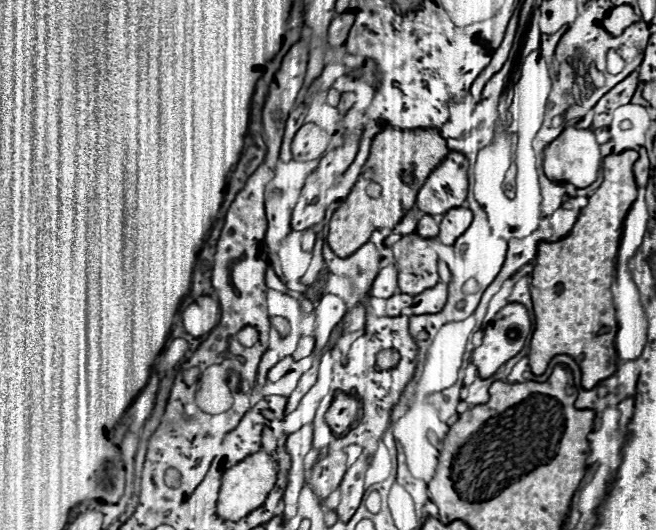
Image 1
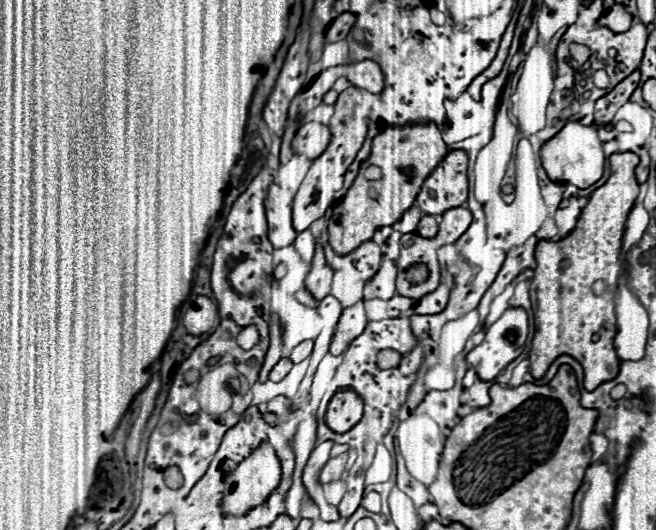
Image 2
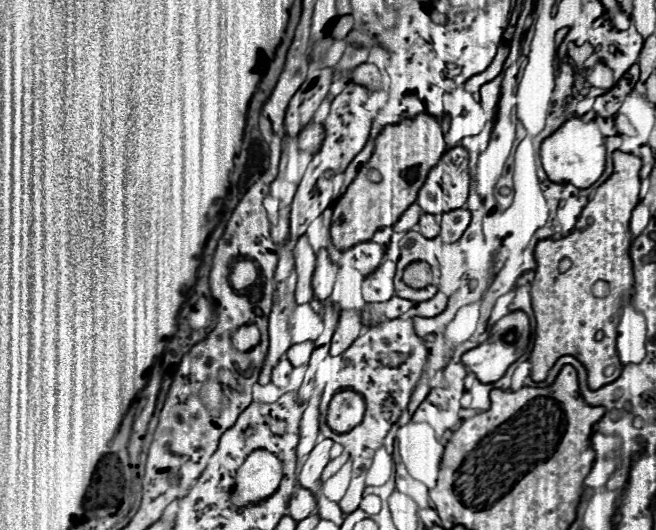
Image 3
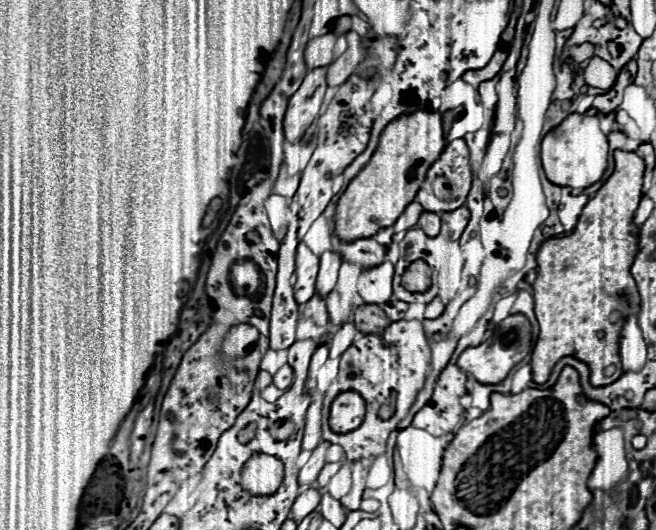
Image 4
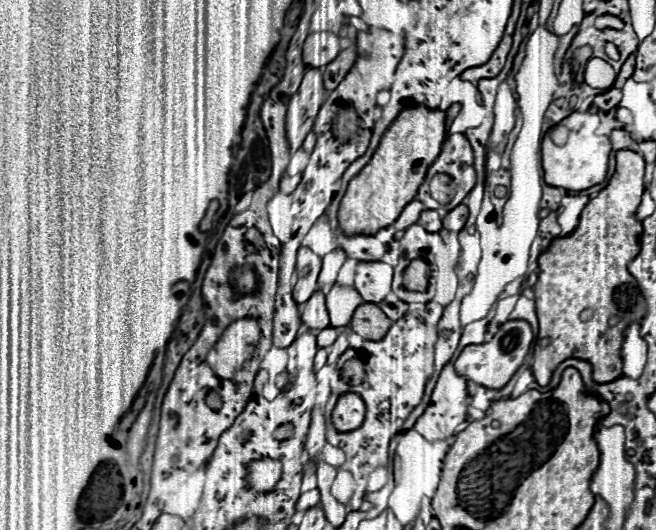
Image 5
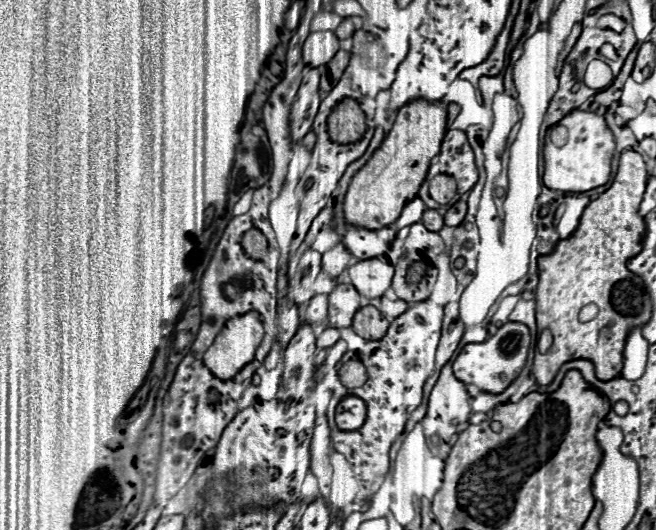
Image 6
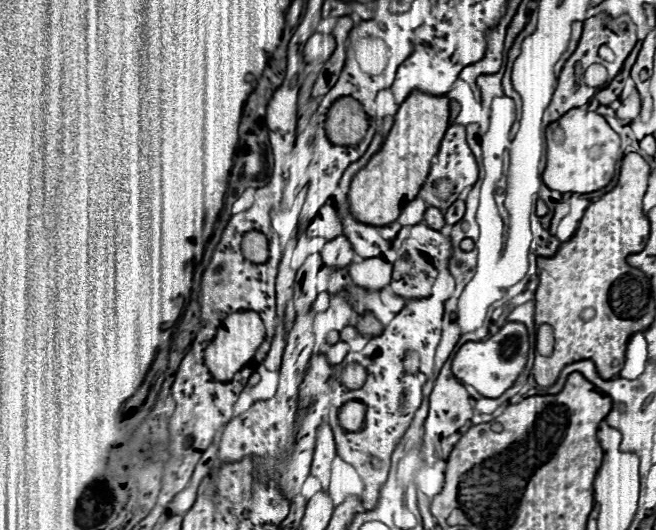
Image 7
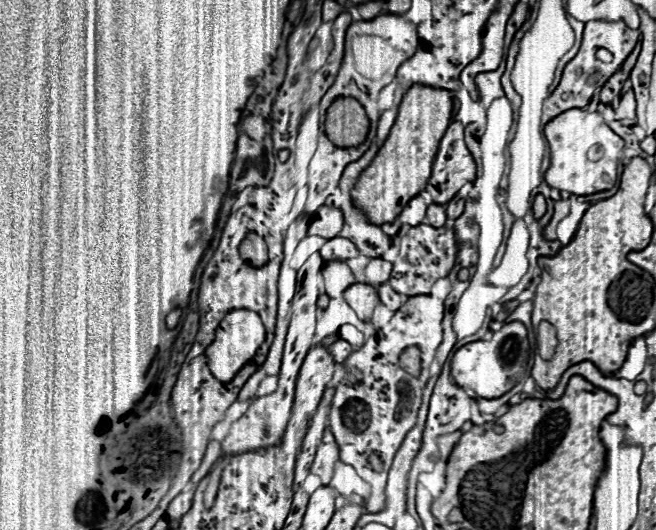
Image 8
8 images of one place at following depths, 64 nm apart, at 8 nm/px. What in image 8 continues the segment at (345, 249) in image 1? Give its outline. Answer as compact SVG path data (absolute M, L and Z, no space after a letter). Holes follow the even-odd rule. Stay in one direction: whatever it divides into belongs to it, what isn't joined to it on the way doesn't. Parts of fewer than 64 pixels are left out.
M414 84L402 98L396 122L384 142L384 146L378 150L374 160L364 168L364 172L358 176L354 190L352 190L352 202L358 210L364 212L364 216L372 224L388 224L392 222L404 206L418 196L428 184L430 168L434 162L434 156L438 152L440 140L450 124L452 118L452 96L450 92L436 90L436 88L424 88L420 84Z

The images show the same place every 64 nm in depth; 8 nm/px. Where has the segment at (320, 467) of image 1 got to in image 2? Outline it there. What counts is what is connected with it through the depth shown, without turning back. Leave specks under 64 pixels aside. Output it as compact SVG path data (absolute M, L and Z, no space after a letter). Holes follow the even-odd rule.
M340 454L340 456L330 458L330 460L324 464L324 468L320 470L320 474L318 474L318 482L322 482L322 484L330 484L330 482L338 480L338 478L342 476L342 472L344 472L346 458L348 458L348 454Z

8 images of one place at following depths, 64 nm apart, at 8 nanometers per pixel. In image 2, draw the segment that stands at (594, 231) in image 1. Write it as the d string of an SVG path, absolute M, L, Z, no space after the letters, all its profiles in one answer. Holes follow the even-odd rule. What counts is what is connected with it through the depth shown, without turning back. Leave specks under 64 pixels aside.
M634 152L612 154L610 178L604 186L590 194L588 204L576 222L576 228L558 242L540 240L536 246L536 268L530 282L532 310L536 320L536 334L530 350L530 374L542 378L548 366L562 354L570 354L584 368L584 388L594 390L602 382L614 380L620 360L614 350L616 316L614 316L614 288L622 276L624 264L620 260L624 222L638 196L638 182L634 168L638 156ZM568 260L566 268L560 268ZM602 282L602 294L594 292L594 284Z

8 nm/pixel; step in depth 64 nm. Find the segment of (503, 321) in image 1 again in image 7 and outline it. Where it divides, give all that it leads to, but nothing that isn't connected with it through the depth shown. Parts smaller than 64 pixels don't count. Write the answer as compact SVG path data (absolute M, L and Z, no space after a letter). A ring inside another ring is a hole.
M508 322L498 330L498 334L490 336L488 340L466 342L452 360L452 372L462 384L474 386L480 392L480 396L498 398L516 382L516 378L526 366L526 356L528 356L526 326L520 322ZM458 364L460 364L460 372L458 372Z

